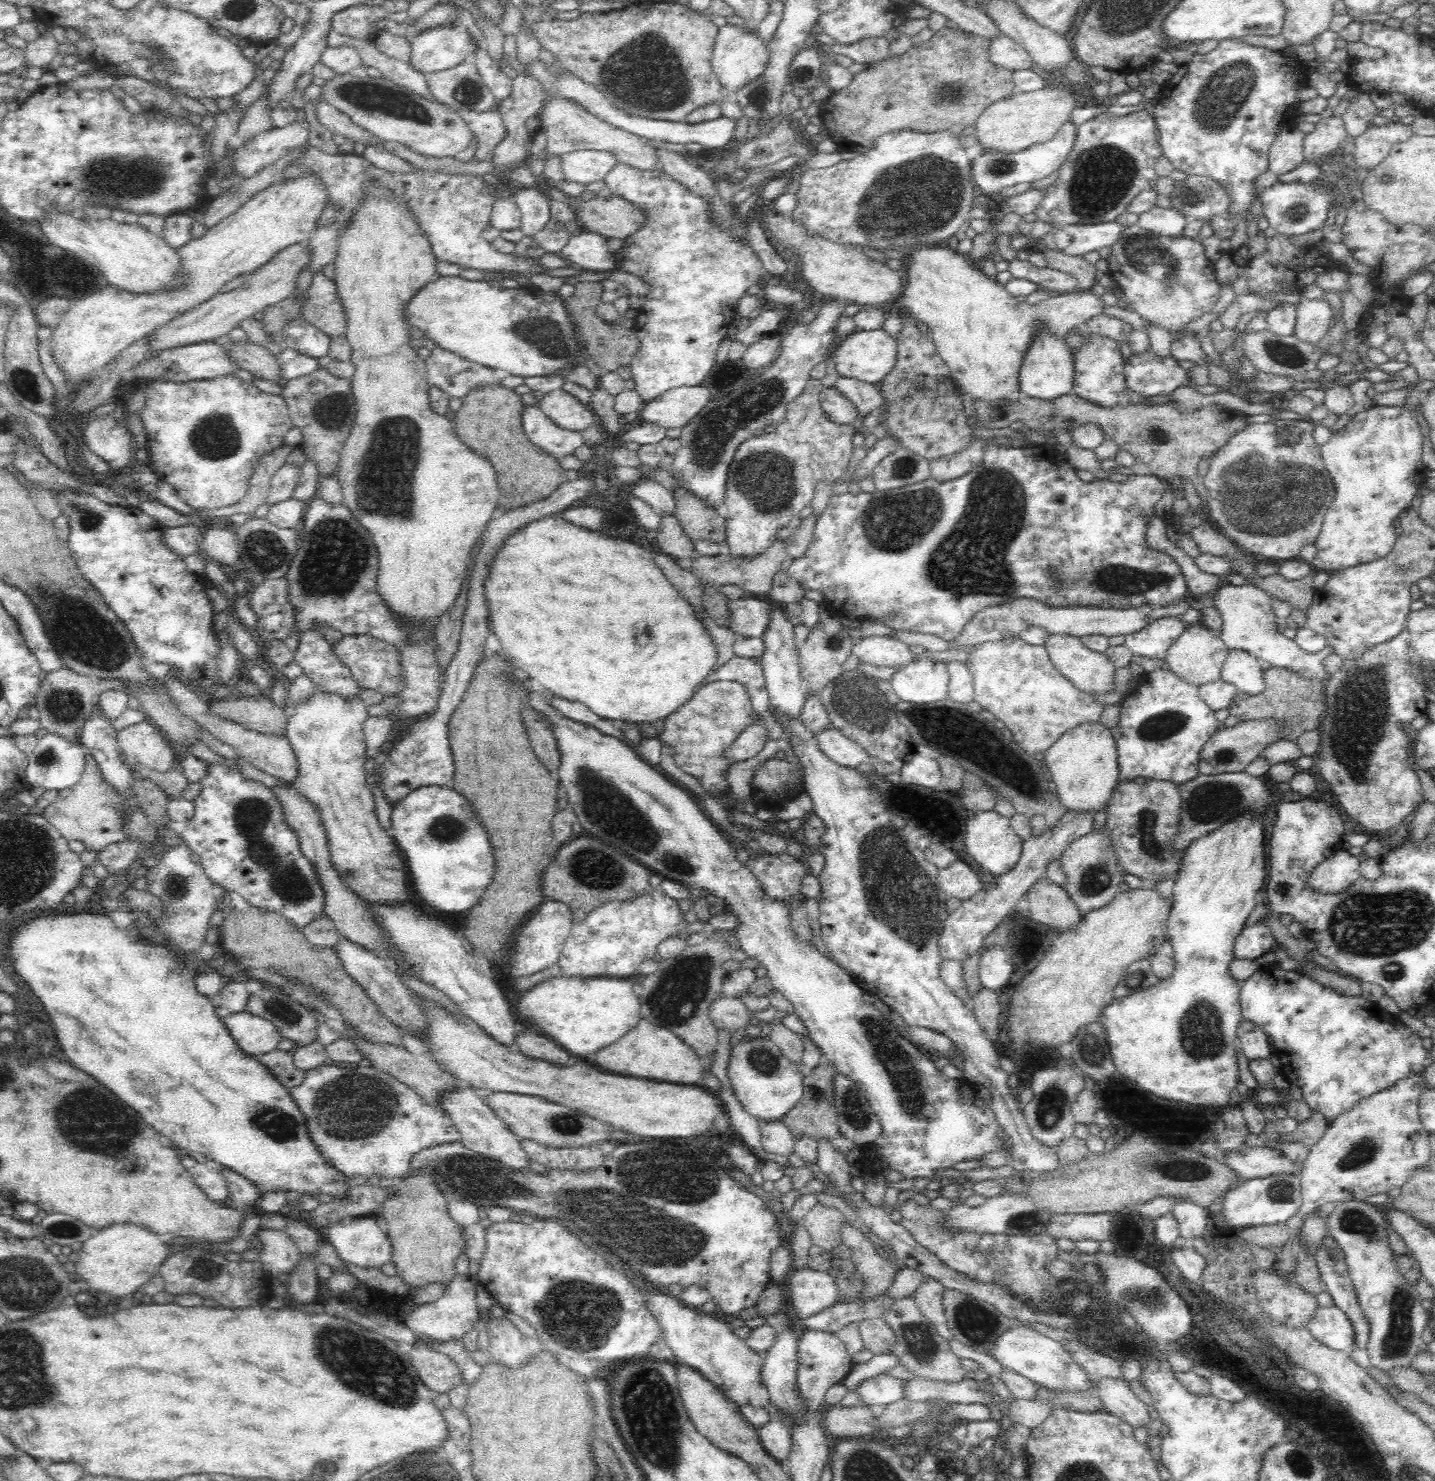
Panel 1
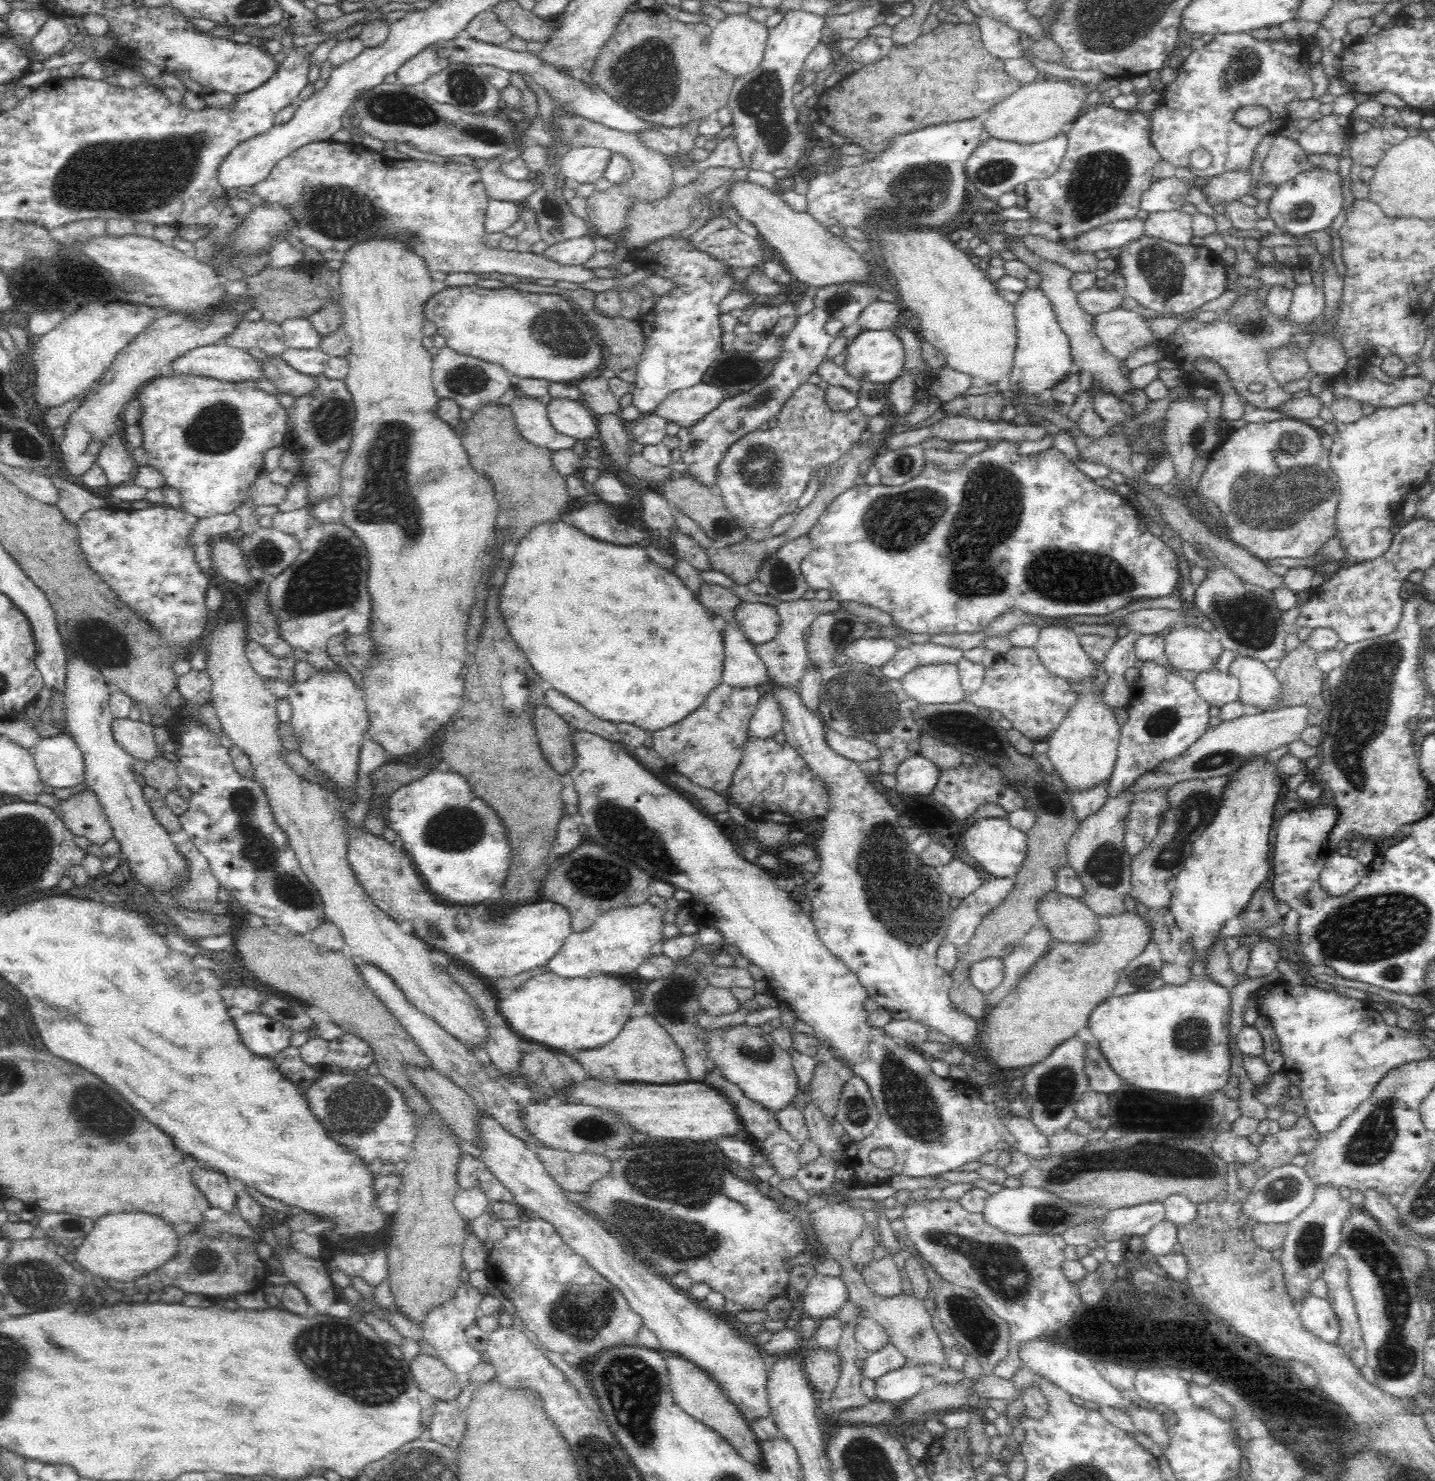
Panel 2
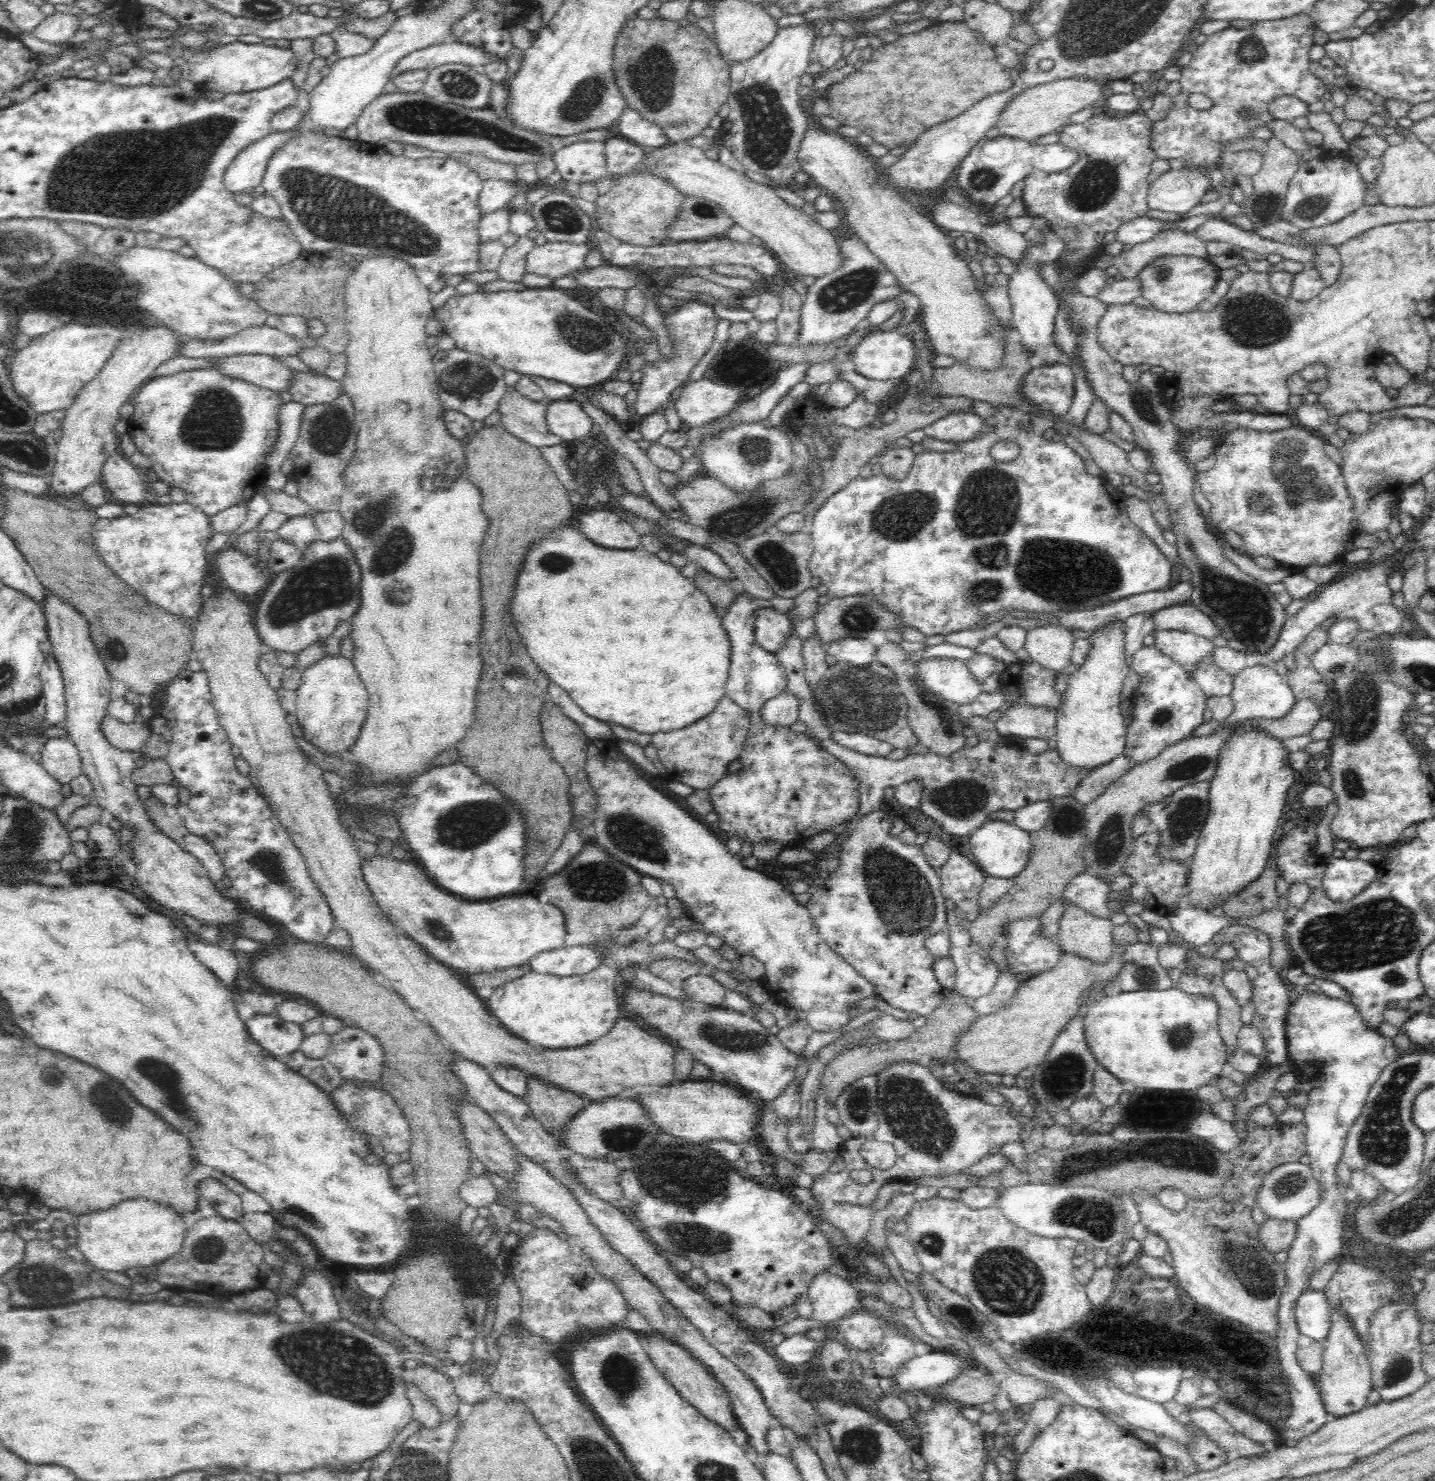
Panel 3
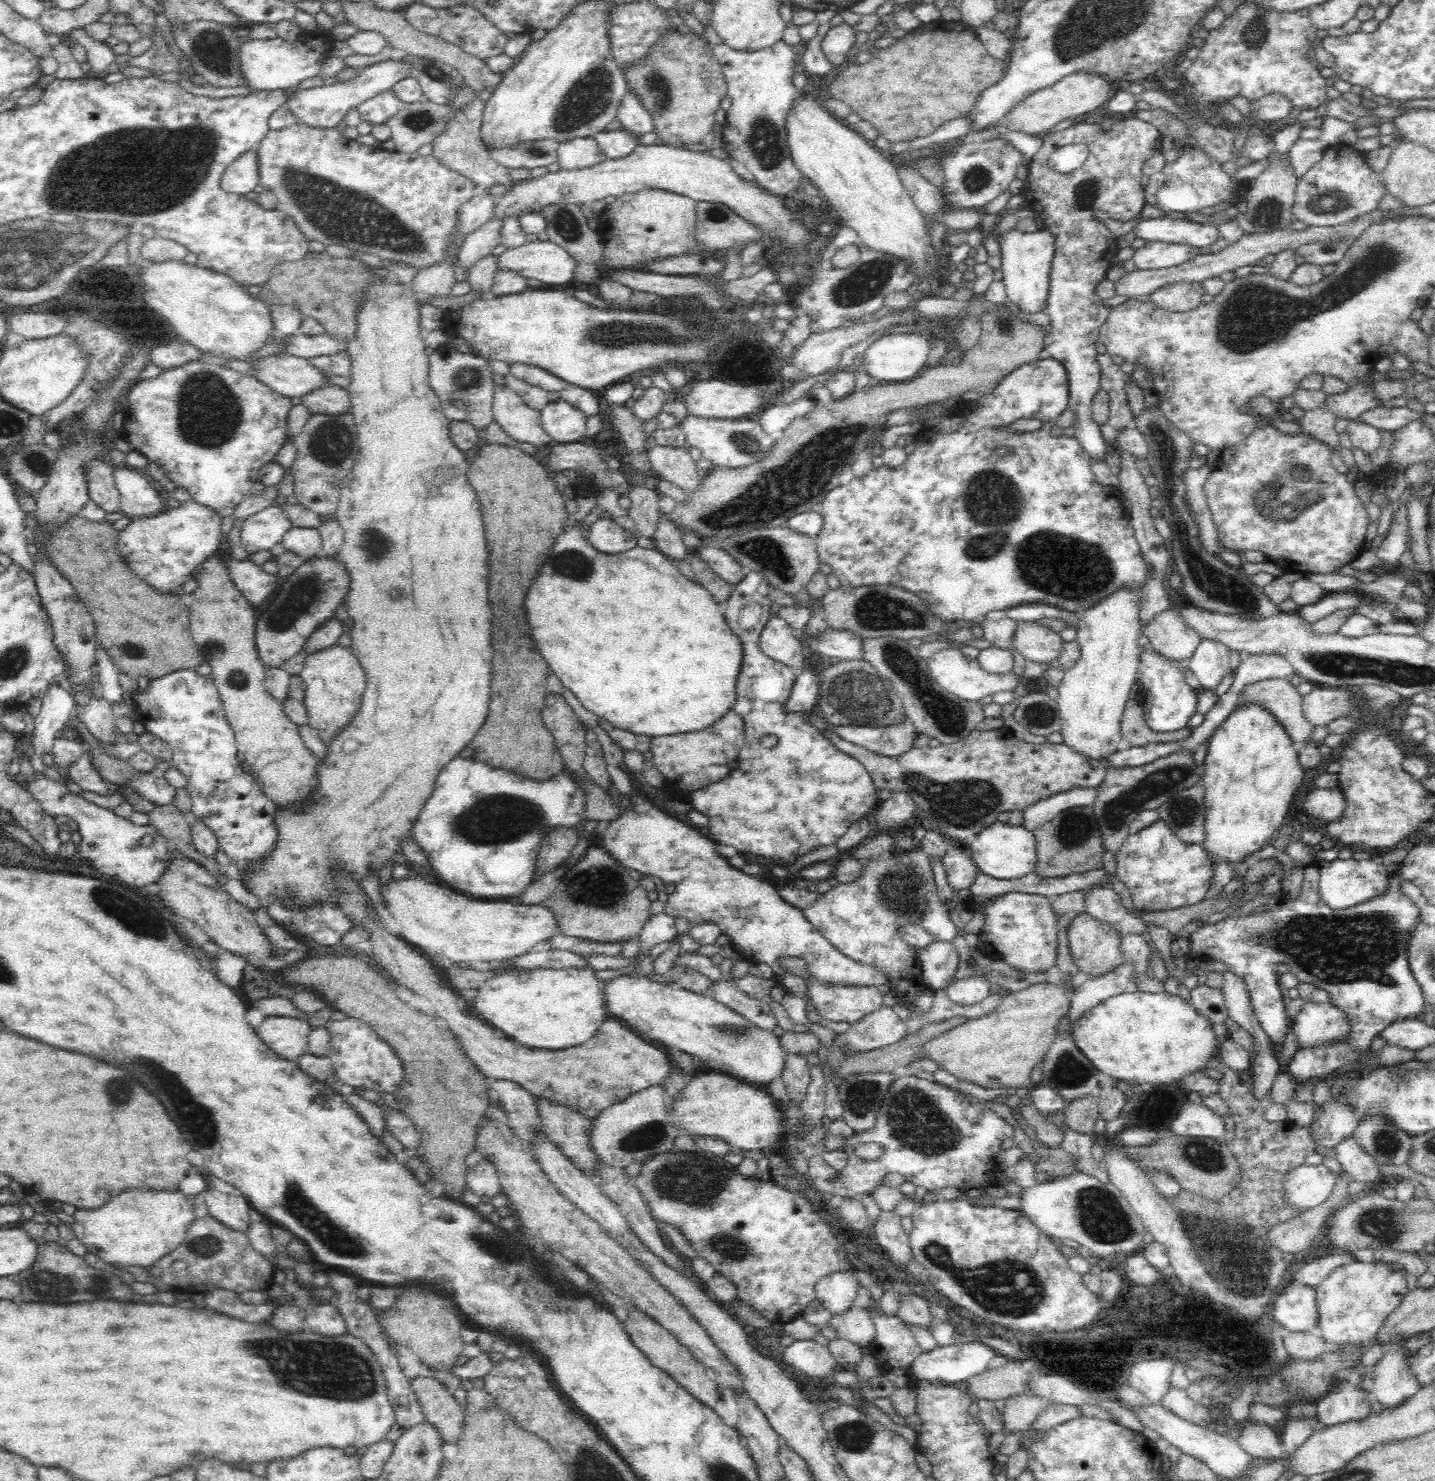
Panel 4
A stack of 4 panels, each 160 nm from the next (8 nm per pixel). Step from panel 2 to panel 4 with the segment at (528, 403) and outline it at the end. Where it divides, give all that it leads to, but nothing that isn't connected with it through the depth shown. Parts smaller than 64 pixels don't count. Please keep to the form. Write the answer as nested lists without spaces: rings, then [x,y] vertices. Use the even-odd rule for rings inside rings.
[[[495,386],[493,396],[493,420],[517,443],[550,447],[554,441],[541,425],[541,412],[528,406],[522,397],[510,387]]]

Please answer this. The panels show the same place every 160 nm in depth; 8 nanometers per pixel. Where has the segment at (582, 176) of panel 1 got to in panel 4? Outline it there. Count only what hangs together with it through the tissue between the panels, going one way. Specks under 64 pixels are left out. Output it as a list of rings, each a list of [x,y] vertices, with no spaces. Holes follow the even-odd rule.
[[[593,136],[560,143],[556,156],[560,169],[565,171],[589,169],[605,161],[605,154]]]

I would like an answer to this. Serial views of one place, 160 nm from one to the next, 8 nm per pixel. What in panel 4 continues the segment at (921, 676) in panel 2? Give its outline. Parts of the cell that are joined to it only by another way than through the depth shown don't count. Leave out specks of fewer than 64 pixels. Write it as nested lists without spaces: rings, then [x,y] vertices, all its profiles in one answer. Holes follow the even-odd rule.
[[[943,649],[936,651],[926,660],[930,674],[940,687],[952,693],[954,696],[965,701],[979,701],[988,694],[994,695],[996,692],[1014,690],[1023,676],[1016,674],[1013,670],[1004,674],[990,674],[982,670],[976,659],[968,659],[960,649]]]

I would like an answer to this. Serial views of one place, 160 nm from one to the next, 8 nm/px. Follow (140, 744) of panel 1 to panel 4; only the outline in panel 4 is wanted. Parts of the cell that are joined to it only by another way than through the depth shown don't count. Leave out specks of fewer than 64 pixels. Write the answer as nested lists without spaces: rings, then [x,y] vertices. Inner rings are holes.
[[[102,698],[89,702],[76,719],[102,743],[117,744],[128,740],[116,730],[117,717],[112,713],[112,705]]]

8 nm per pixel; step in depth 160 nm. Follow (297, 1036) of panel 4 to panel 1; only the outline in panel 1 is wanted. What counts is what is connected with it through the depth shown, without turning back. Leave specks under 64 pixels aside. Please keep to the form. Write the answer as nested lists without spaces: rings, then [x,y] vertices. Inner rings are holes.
[[[246,1011],[221,1014],[221,1021],[236,1045],[250,1057],[273,1052],[281,1039],[272,1023]]]

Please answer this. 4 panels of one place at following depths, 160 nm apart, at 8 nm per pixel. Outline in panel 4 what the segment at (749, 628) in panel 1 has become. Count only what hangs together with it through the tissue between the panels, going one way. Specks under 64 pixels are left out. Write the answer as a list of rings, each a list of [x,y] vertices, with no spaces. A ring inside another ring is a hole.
[[[770,616],[759,637],[762,652],[777,664],[786,664],[797,671],[806,666],[805,644],[799,634],[784,619]]]

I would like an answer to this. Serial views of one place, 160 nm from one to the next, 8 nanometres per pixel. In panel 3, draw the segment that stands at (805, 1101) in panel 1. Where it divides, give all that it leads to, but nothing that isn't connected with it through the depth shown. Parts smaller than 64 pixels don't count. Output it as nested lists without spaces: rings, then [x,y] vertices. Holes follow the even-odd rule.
[[[953,986],[948,987],[949,996],[943,998],[942,1004],[929,1014],[925,1026],[920,1027],[904,1040],[891,1041],[879,1044],[863,1045],[853,1049],[842,1050],[837,1058],[834,1058],[826,1067],[820,1080],[819,1091],[824,1093],[824,1101],[828,1108],[834,1108],[837,1098],[844,1089],[863,1076],[875,1075],[884,1066],[890,1064],[910,1061],[922,1066],[930,1065],[930,1060],[946,1060],[953,1056],[955,1044],[980,1017],[977,1010],[973,1008],[974,998],[962,996]]]

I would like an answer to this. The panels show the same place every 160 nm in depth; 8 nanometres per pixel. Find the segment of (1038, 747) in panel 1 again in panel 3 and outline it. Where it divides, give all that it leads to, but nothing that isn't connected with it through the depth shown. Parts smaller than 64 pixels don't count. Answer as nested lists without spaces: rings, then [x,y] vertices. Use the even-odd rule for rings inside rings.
[[[1020,660],[1011,662],[999,676],[999,689],[984,692],[980,694],[969,704],[972,708],[974,716],[986,717],[990,712],[998,710],[1002,704],[1010,704],[1013,706],[1032,706],[1042,707],[1044,709],[1058,710],[1063,701],[1063,693],[1056,689],[1056,673],[1046,670],[1037,662],[1028,660]]]

